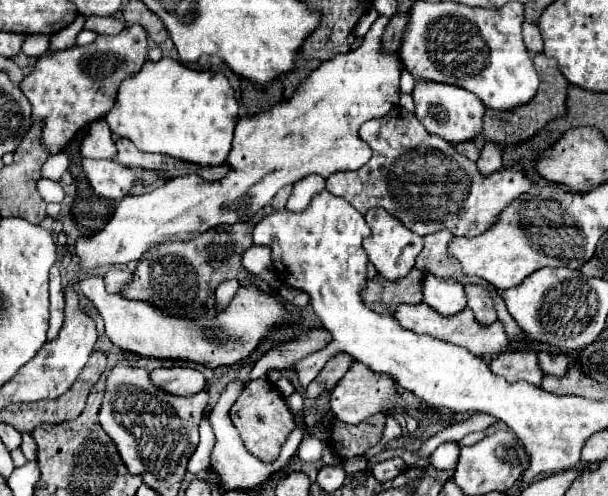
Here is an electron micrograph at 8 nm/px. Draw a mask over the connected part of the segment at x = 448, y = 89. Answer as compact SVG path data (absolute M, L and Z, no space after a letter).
M418 81L412 91L414 103L416 103L416 117L426 127L428 133L434 133L450 143L462 143L474 139L482 131L482 119L484 119L484 105L474 97L474 93L466 89L458 89L454 85L442 85L442 83L428 83Z

